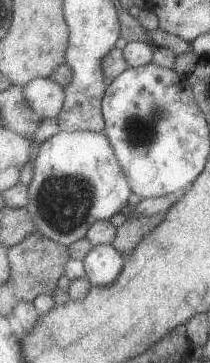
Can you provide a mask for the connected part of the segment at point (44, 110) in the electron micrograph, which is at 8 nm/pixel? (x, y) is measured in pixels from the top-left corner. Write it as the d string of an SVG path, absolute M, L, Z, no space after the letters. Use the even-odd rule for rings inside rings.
M50 77L35 78L22 89L27 105L37 115L41 115L43 119L59 115L64 100L63 86L59 83L55 83Z

